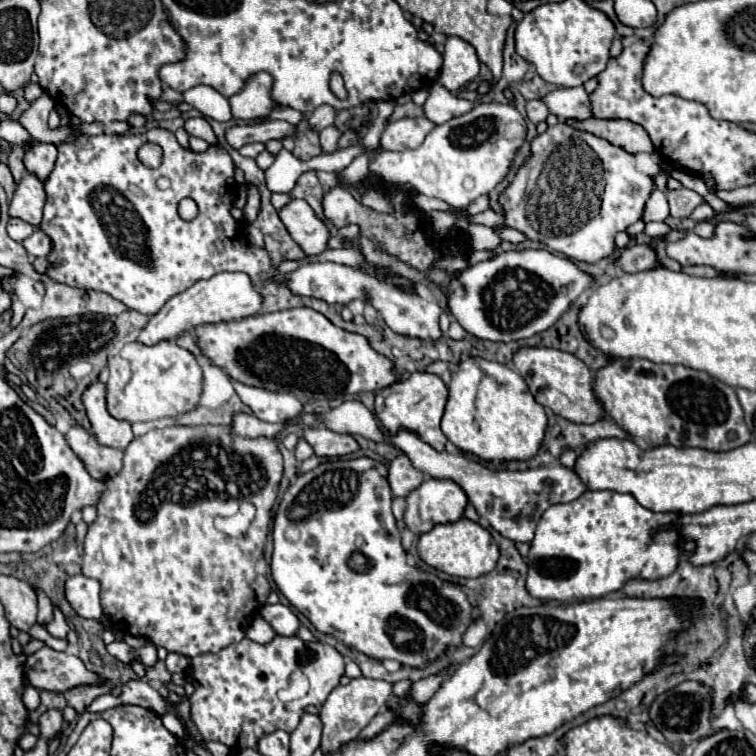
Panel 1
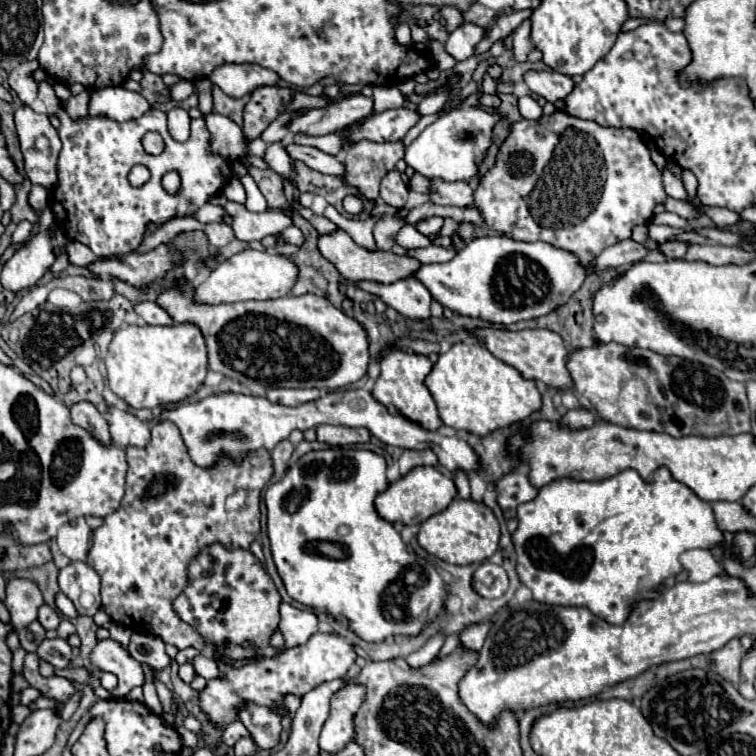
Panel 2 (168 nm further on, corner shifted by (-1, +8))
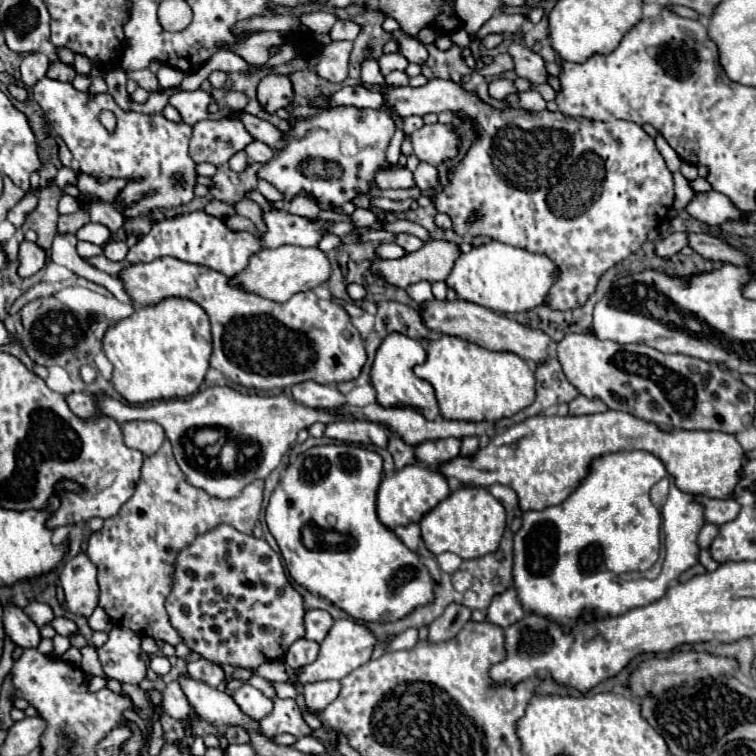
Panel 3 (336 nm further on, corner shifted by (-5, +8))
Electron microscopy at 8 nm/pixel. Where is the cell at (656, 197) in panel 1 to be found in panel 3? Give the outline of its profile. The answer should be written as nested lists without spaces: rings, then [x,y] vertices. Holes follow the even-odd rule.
[[[703,192],[693,196],[693,200],[685,208],[693,218],[705,222],[709,226],[719,226],[727,220],[741,220],[743,212],[731,208],[731,202],[719,192]]]

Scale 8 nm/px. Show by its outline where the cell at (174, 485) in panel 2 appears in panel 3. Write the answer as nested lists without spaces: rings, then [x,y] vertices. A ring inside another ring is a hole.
[[[165,440],[159,452],[143,460],[135,494],[121,506],[117,516],[107,518],[103,528],[89,538],[87,556],[99,570],[99,606],[119,626],[163,640],[171,646],[181,644],[183,638],[171,626],[165,610],[165,600],[173,588],[177,554],[199,534],[205,534],[219,524],[229,524],[243,534],[253,534],[253,528],[259,522],[263,488],[265,480],[255,480],[247,484],[237,498],[213,498],[187,482],[183,470],[175,462],[169,440]]]

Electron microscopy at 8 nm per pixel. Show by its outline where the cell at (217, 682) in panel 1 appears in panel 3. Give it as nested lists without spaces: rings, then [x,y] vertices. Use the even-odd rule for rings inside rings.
[[[335,620],[325,640],[319,644],[319,654],[315,662],[301,668],[287,668],[289,684],[305,686],[307,682],[319,682],[319,680],[331,680],[331,678],[341,680],[371,658],[373,646],[375,646],[375,636],[365,626],[355,624],[353,620]]]

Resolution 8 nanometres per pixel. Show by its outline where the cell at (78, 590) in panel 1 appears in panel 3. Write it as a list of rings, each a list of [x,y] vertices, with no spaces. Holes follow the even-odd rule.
[[[77,554],[75,558],[65,562],[59,574],[59,582],[65,590],[67,608],[77,616],[89,618],[99,606],[99,584],[95,564],[85,554]]]

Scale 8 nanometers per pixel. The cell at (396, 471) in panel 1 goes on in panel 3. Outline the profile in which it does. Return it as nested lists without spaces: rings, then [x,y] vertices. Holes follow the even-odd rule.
[[[455,438],[427,440],[427,442],[415,446],[415,460],[427,464],[429,468],[437,468],[439,464],[447,464],[455,456],[459,456],[459,446],[461,446],[461,442]]]

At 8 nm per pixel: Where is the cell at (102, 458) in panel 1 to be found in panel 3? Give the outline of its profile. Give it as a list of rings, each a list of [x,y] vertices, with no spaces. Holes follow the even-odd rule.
[[[73,392],[73,394],[69,394],[69,396],[67,396],[67,404],[69,404],[71,412],[73,412],[77,418],[81,418],[81,420],[91,420],[91,418],[95,418],[95,416],[101,414],[95,398],[89,396],[89,394],[83,394],[83,392]]]

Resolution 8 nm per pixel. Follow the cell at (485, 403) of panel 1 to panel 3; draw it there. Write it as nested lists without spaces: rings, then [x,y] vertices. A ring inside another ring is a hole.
[[[457,336],[429,342],[427,360],[423,366],[415,366],[415,374],[435,388],[441,416],[447,420],[497,422],[511,418],[535,400],[535,372],[523,358],[493,352]]]

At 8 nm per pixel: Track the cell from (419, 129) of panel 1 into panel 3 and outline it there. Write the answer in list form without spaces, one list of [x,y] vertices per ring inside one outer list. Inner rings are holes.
[[[333,108],[321,112],[317,118],[311,120],[297,120],[291,126],[291,132],[285,134],[287,148],[277,152],[261,170],[259,178],[273,184],[279,192],[285,194],[285,200],[293,200],[299,190],[309,190],[315,200],[345,204],[353,200],[359,192],[367,192],[375,172],[387,168],[385,164],[385,150],[389,140],[395,134],[395,122],[387,112],[379,110],[359,110],[359,108]]]

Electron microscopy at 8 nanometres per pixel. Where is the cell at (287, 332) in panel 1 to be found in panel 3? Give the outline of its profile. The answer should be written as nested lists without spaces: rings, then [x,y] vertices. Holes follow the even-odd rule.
[[[163,256],[147,264],[129,266],[121,272],[121,278],[137,308],[155,306],[167,298],[185,298],[199,304],[211,320],[211,332],[213,332],[211,368],[219,370],[227,380],[235,384],[241,384],[247,388],[253,386],[257,390],[289,388],[305,380],[315,380],[319,384],[339,384],[339,382],[355,380],[367,362],[365,344],[357,328],[353,326],[349,314],[345,312],[345,308],[335,304],[333,300],[317,298],[311,290],[299,292],[291,300],[279,304],[255,294],[247,294],[239,288],[231,288],[227,284],[229,278],[223,276],[221,272],[215,272],[211,268],[203,268],[197,264],[187,264],[171,256]]]

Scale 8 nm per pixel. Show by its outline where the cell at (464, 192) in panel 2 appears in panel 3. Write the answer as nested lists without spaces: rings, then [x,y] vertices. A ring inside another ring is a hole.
[[[421,162],[413,174],[415,174],[415,182],[417,182],[419,190],[423,190],[423,192],[425,190],[429,190],[429,192],[443,190],[441,180],[439,180],[439,172],[437,172],[435,166],[429,166],[429,164]]]

